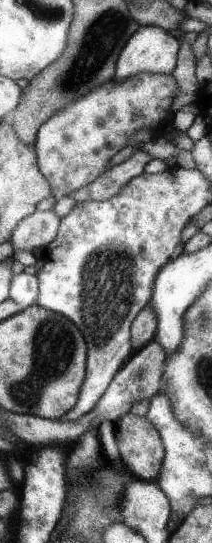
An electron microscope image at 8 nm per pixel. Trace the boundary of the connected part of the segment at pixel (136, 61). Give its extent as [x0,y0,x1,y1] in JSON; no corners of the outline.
[114,26,180,82]

